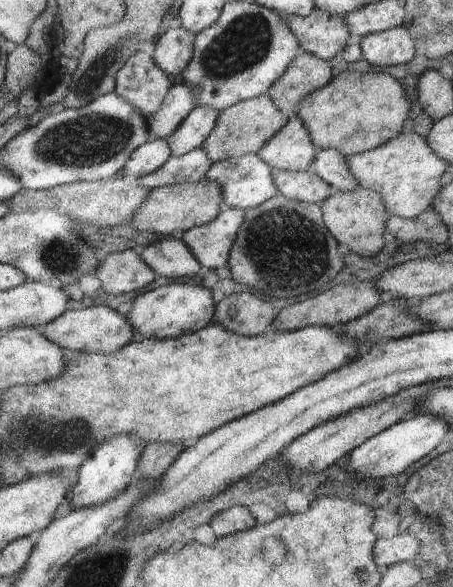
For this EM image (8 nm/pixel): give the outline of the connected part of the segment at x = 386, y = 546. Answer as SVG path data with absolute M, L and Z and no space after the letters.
M404 531L400 535L389 539L379 539L375 544L374 556L380 570L398 563L412 562L413 558L422 555L423 548L420 540Z

